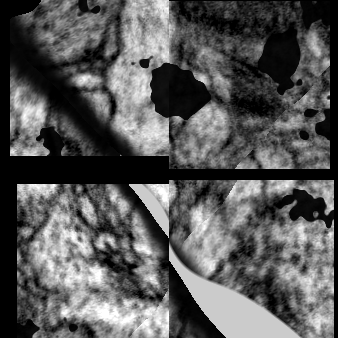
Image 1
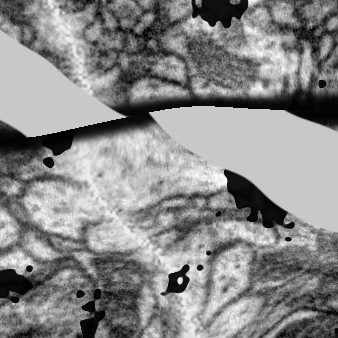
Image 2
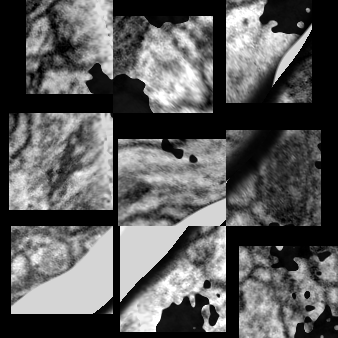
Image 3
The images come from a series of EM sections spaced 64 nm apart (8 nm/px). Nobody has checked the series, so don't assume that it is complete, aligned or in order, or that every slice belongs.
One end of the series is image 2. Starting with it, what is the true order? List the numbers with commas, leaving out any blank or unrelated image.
2, 3, 1

